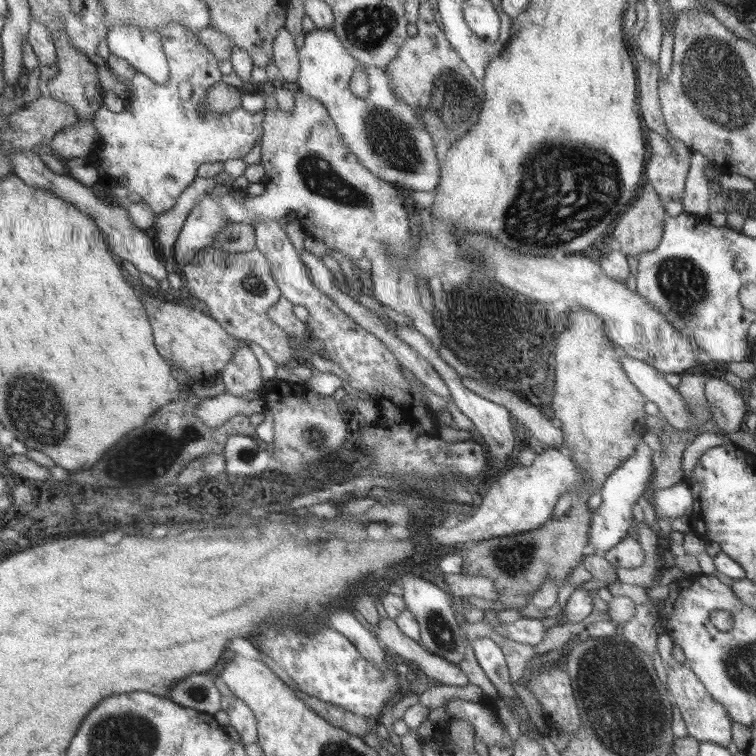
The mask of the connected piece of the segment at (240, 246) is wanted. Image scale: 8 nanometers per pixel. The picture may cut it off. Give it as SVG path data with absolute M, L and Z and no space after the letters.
M228 223L216 234L212 249L224 252L250 252L256 249L254 226L244 223Z

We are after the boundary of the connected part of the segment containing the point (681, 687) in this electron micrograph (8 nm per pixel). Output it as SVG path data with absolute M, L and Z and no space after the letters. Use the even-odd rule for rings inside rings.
M674 663L665 667L667 674L668 690L672 692L672 698L680 709L680 714L688 730L687 736L696 738L700 743L714 743L720 746L728 746L734 736L732 719L727 708L708 692L703 681L696 676L695 671L686 664Z

